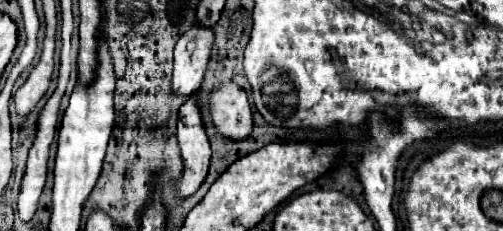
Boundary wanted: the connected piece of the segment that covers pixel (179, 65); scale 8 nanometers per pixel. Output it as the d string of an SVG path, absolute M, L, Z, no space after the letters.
M192 26L190 32L180 36L174 48L172 94L190 96L200 88L208 66L212 42L214 32L202 26Z

